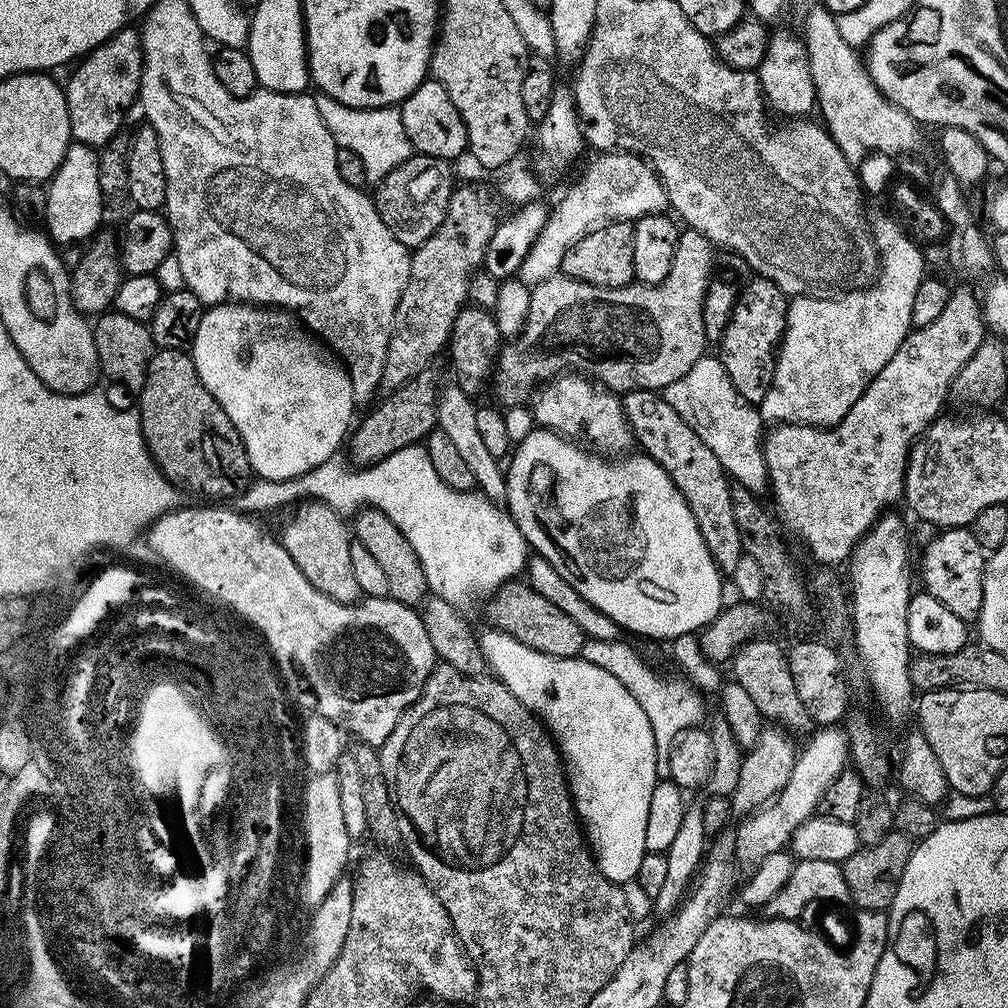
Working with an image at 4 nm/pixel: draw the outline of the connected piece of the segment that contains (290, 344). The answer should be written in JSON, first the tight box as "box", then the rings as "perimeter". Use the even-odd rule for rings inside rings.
{"box":[190,302,354,480],"perimeter":[[[229,302],[209,307],[204,313],[202,322],[198,322],[198,334],[191,342],[190,355],[198,370],[198,378],[202,378],[202,386],[206,386],[206,390],[210,390],[210,394],[214,394],[214,398],[222,406],[222,410],[226,410],[230,422],[234,422],[238,434],[246,446],[246,454],[252,464],[252,471],[259,479],[289,480],[295,476],[301,476],[314,470],[314,466],[322,466],[322,462],[326,462],[326,458],[330,458],[335,452],[341,451],[342,445],[354,424],[354,419],[352,420],[352,408],[354,409],[352,378],[348,374],[347,367],[327,347],[317,343],[305,331],[293,313],[267,306],[245,306],[240,302]]]}

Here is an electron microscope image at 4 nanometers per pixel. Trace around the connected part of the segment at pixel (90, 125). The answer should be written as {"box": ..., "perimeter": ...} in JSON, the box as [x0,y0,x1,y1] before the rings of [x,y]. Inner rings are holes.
{"box":[63,26,144,150],"perimeter":[[[132,26],[118,30],[109,40],[102,42],[93,52],[83,57],[72,70],[72,77],[69,78],[68,84],[63,85],[63,89],[70,110],[70,130],[73,141],[100,150],[110,143],[120,129],[125,127],[124,119],[127,118],[132,104],[134,108],[140,94],[140,83],[144,73],[144,51],[140,45],[139,31]]]}

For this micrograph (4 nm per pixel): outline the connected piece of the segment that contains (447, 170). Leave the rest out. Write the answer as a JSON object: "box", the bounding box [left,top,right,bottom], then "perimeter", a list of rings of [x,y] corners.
{"box":[374,154,454,250],"perimeter":[[[413,154],[406,162],[394,166],[394,170],[390,170],[390,174],[375,185],[374,203],[378,214],[382,222],[386,222],[390,234],[394,234],[402,246],[414,250],[426,242],[426,238],[430,238],[438,226],[442,226],[442,218],[446,218],[454,191],[452,168],[449,161]]]}

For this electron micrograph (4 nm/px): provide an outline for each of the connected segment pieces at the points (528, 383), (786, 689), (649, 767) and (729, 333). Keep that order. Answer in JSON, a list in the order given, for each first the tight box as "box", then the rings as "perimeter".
[{"box":[494,230,714,402],"perimeter":[[[691,230],[681,231],[678,238],[678,246],[674,250],[674,262],[670,266],[670,274],[666,274],[666,278],[661,284],[641,284],[633,282],[624,288],[603,288],[602,286],[594,286],[587,284],[581,280],[574,280],[563,274],[555,274],[537,286],[531,289],[532,297],[530,298],[530,310],[524,319],[524,329],[520,331],[519,337],[511,342],[505,343],[500,349],[499,357],[496,361],[494,369],[494,384],[496,380],[496,396],[500,400],[508,400],[507,402],[523,401],[523,396],[535,389],[541,382],[547,382],[552,379],[553,375],[564,374],[569,370],[575,370],[577,373],[583,374],[593,381],[599,382],[609,392],[623,394],[625,392],[637,392],[639,388],[647,388],[649,390],[663,390],[670,386],[672,382],[677,382],[678,378],[682,378],[684,374],[700,358],[706,354],[706,341],[704,331],[702,330],[702,302],[706,298],[706,290],[708,282],[714,275],[712,269],[712,256],[708,253],[710,242],[700,232]]]},{"box":[730,638,814,735],"perimeter":[[[768,638],[749,640],[743,647],[737,649],[730,666],[734,674],[733,681],[742,686],[742,690],[753,699],[754,706],[758,707],[758,712],[765,719],[776,719],[773,721],[793,735],[809,735],[814,725],[794,687],[787,651],[778,643],[764,639]]]},{"box":[478,630,658,885],"perimeter":[[[499,630],[487,631],[481,631],[478,636],[484,663],[490,672],[492,668],[491,675],[505,684],[510,694],[514,694],[522,706],[529,708],[542,721],[555,740],[564,761],[572,802],[592,855],[596,857],[596,865],[610,882],[631,885],[638,874],[638,866],[642,866],[646,846],[646,814],[650,814],[650,794],[658,782],[654,730],[650,726],[650,718],[646,718],[646,710],[638,706],[630,690],[626,690],[614,674],[588,660],[575,656],[547,656],[518,642],[518,638],[510,634]]]},{"box":[718,278,789,406],"perimeter":[[[752,278],[740,289],[740,297],[732,311],[732,320],[726,326],[724,337],[718,341],[718,357],[724,364],[730,382],[734,384],[741,399],[759,406],[772,385],[780,341],[788,326],[789,297],[774,282],[763,278]]]}]

